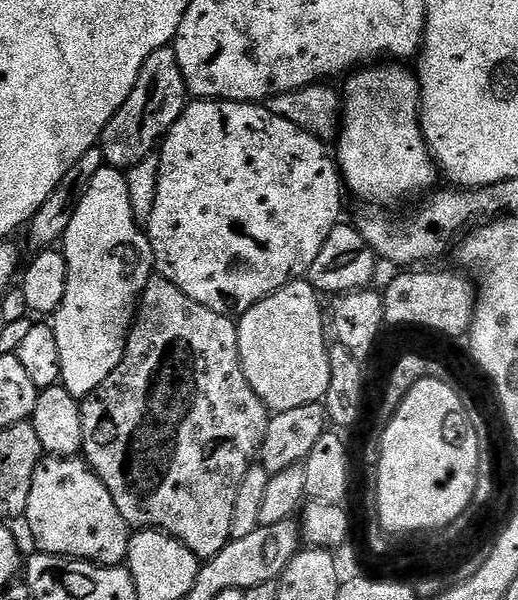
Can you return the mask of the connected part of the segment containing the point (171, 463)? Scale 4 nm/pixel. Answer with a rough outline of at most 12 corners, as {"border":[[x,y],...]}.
{"border":[[145,285],[81,455],[201,561],[269,418],[232,316]]}

